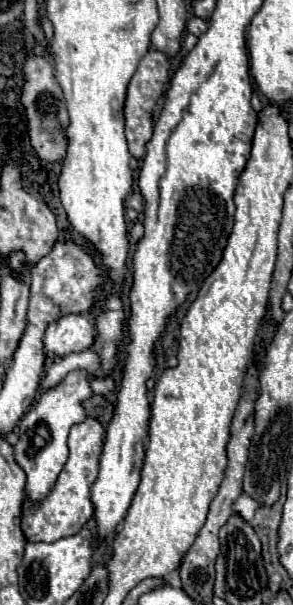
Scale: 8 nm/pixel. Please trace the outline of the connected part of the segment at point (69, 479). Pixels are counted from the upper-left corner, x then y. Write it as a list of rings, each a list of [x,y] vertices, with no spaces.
[[[86,419],[86,423],[80,423],[78,427],[70,429],[70,459],[66,467],[62,469],[62,475],[58,477],[58,483],[54,491],[46,497],[46,503],[42,503],[42,511],[34,511],[34,515],[22,517],[22,531],[28,541],[44,541],[54,543],[62,537],[76,535],[86,521],[94,515],[94,505],[90,499],[92,483],[98,475],[98,461],[102,455],[102,439],[104,439],[104,427],[96,419]]]

